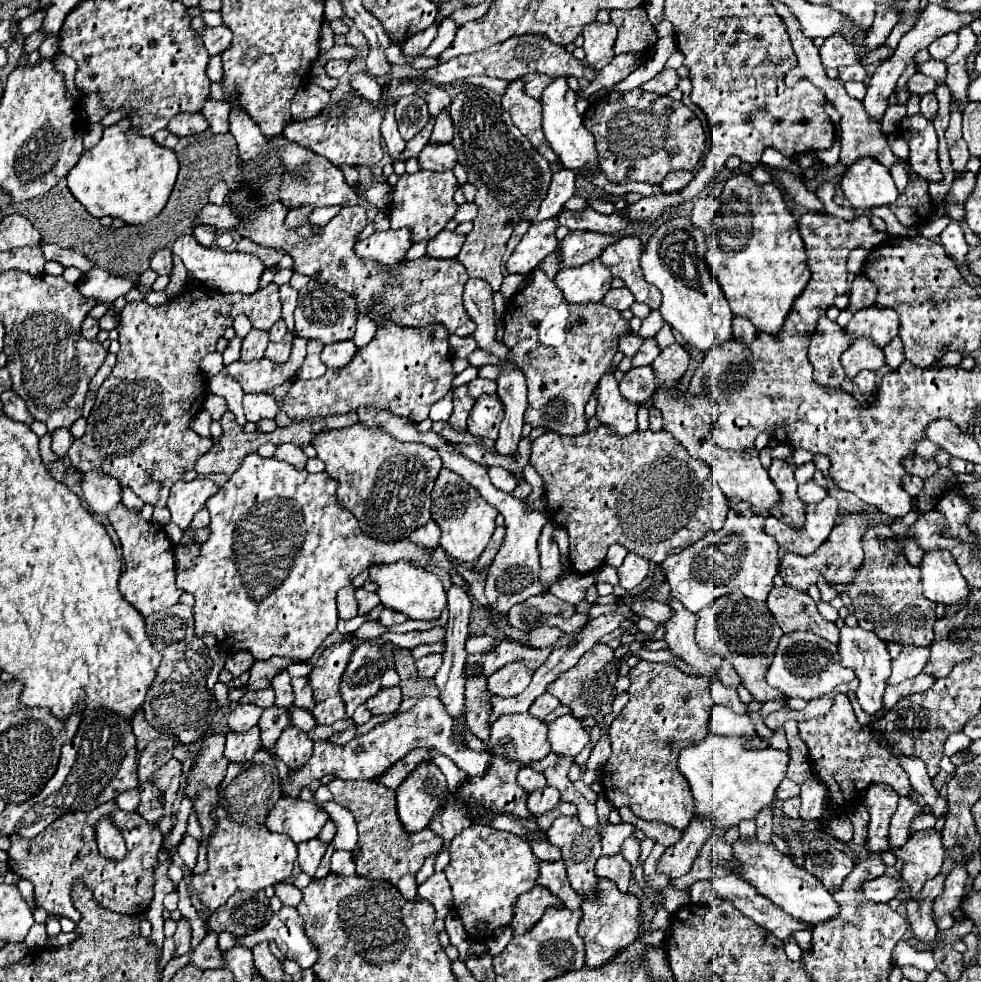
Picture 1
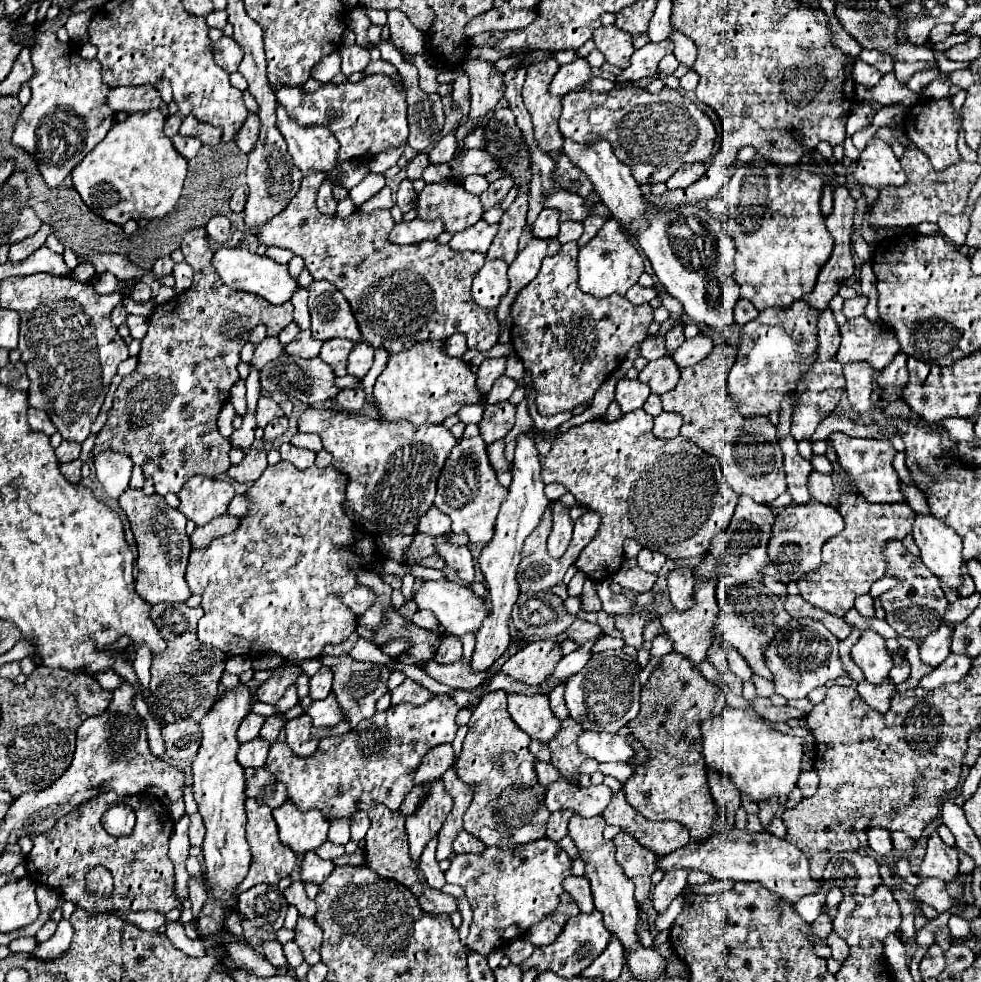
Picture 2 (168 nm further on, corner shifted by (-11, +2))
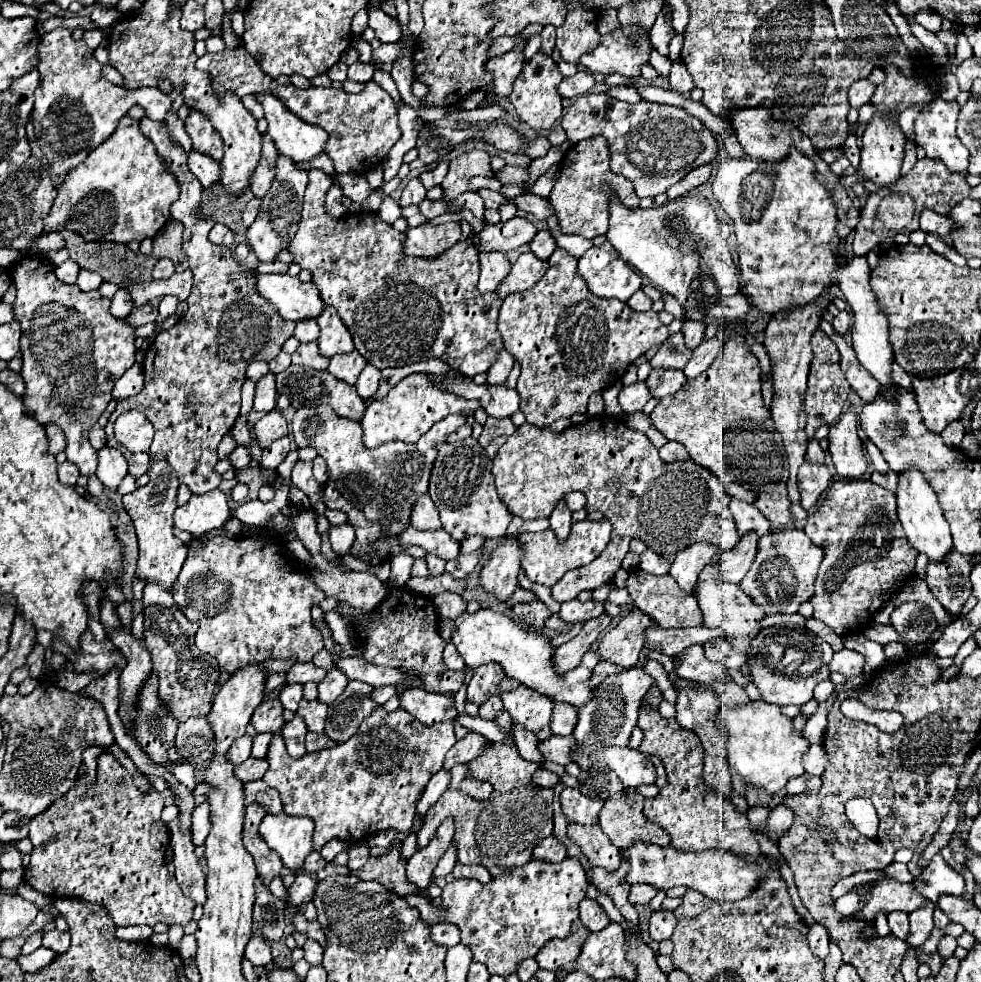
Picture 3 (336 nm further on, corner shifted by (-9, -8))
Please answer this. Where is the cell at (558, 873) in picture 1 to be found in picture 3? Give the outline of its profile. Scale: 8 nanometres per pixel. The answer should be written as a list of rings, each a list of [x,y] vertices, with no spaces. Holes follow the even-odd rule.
[[[587,897],[579,903],[579,917],[581,917],[581,923],[591,931],[601,931],[609,923],[609,917],[603,911],[603,907],[597,901]]]

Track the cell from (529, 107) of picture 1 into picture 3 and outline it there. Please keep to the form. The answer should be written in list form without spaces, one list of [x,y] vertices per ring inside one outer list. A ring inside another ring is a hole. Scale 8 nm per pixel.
[[[535,53],[533,59],[525,61],[523,71],[515,79],[513,93],[509,95],[509,101],[513,103],[517,115],[521,121],[525,121],[529,127],[533,127],[537,133],[547,133],[555,127],[555,123],[561,119],[561,97],[557,93],[557,83],[563,79],[557,63],[543,53]]]

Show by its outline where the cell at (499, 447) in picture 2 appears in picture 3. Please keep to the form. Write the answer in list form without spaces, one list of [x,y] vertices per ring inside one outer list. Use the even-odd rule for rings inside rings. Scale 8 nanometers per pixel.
[[[589,417],[587,423],[571,425],[561,433],[553,433],[547,427],[541,429],[523,423],[511,437],[507,437],[507,441],[497,451],[493,459],[493,477],[501,501],[513,515],[519,515],[521,511],[525,519],[547,519],[565,491],[581,491],[587,497],[585,509],[601,511],[611,521],[613,531],[605,551],[589,565],[567,571],[563,579],[553,585],[553,597],[559,603],[575,599],[581,591],[593,591],[601,585],[611,583],[615,573],[621,569],[621,559],[629,551],[631,539],[641,539],[657,555],[675,555],[677,551],[683,551],[699,541],[715,543],[721,551],[729,551],[739,541],[729,511],[731,497],[717,475],[691,459],[665,463],[663,459],[659,459],[657,447],[649,441],[649,437],[639,431],[631,431],[621,417]]]

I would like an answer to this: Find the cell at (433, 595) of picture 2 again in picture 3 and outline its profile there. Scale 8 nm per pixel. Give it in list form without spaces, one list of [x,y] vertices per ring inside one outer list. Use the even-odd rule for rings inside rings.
[[[479,609],[475,613],[463,611],[459,617],[453,619],[451,641],[455,643],[457,651],[461,653],[469,669],[475,669],[489,661],[501,663],[505,669],[505,675],[519,679],[523,685],[535,689],[541,695],[547,695],[555,701],[571,703],[575,707],[587,703],[587,699],[591,699],[593,695],[593,687],[589,685],[591,669],[578,666],[569,675],[557,677],[551,667],[553,647],[549,647],[549,639],[539,635],[537,631],[521,629],[511,617],[503,613],[497,613],[491,609]]]

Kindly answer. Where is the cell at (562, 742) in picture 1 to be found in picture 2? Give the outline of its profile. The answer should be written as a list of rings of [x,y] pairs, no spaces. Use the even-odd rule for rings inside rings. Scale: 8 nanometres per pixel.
[[[585,731],[579,741],[579,749],[587,753],[587,757],[595,759],[597,763],[619,763],[619,761],[629,761],[635,751],[629,745],[629,741],[623,735],[613,735],[613,733],[593,733]]]

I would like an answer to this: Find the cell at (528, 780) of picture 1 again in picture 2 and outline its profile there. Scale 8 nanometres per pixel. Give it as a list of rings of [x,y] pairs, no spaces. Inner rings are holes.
[[[543,761],[535,763],[535,773],[537,773],[537,779],[539,779],[539,783],[543,787],[551,785],[553,781],[557,781],[561,777],[561,773],[551,763],[543,763]]]

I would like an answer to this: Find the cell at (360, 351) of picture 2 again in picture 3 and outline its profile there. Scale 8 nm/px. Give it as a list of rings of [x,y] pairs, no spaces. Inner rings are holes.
[[[367,363],[355,383],[355,389],[361,395],[361,399],[369,399],[373,395],[373,391],[377,389],[377,383],[379,383],[379,369],[371,367],[371,363]]]

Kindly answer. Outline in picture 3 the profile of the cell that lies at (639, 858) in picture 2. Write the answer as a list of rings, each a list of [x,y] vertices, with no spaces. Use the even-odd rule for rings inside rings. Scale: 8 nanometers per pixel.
[[[631,885],[629,901],[633,905],[647,905],[655,897],[655,893],[657,893],[657,889],[651,885]]]

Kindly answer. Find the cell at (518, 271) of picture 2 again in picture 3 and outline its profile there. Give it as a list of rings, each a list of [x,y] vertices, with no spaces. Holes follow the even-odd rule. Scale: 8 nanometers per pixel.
[[[531,251],[519,255],[519,259],[513,263],[507,279],[503,281],[503,285],[499,285],[497,297],[505,299],[511,293],[521,293],[521,291],[533,287],[543,277],[547,267],[549,267],[549,263],[539,259]]]

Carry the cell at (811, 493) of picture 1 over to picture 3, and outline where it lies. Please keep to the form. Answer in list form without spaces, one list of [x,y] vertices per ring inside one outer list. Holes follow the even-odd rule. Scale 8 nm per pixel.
[[[803,463],[799,469],[799,491],[801,491],[801,507],[805,511],[815,511],[823,491],[831,485],[833,475],[825,465],[813,465],[813,463]]]

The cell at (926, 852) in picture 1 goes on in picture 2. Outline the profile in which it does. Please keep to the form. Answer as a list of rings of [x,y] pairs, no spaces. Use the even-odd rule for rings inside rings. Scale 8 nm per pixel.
[[[937,833],[931,835],[927,843],[927,853],[919,867],[919,879],[937,877],[943,881],[955,879],[959,873],[959,851],[955,847],[947,847]]]

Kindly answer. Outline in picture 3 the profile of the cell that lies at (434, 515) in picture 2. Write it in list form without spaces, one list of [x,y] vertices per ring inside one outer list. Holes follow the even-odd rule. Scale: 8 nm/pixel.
[[[423,495],[423,497],[417,499],[413,513],[411,513],[411,525],[417,531],[437,531],[441,527],[439,511],[435,509],[429,495]]]

